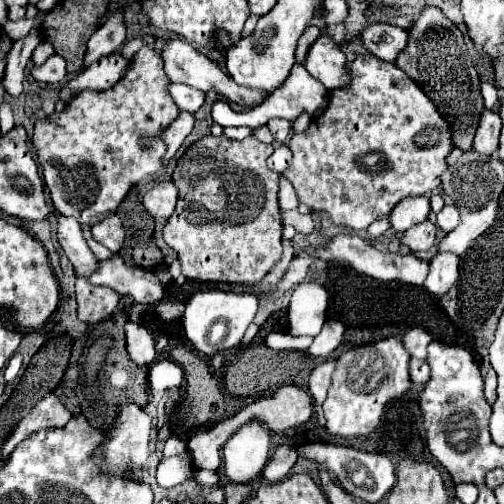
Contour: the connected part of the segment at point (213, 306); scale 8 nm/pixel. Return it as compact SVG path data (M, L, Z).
M206 290L196 292L186 306L182 316L182 326L186 338L192 342L194 350L206 356L214 356L222 350L234 348L240 344L246 328L252 324L254 314L258 310L258 298L252 294L228 294L222 290Z

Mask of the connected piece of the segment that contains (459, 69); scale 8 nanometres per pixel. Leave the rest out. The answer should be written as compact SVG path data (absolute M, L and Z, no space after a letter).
M424 8L410 30L408 46L396 58L396 66L418 82L422 92L438 106L438 112L450 124L454 148L462 152L470 150L484 110L484 98L480 94L480 76L476 76L478 70L470 60L464 34L454 28L438 8Z

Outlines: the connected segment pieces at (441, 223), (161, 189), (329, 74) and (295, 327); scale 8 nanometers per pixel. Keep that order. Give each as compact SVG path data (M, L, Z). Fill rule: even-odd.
M444 206L438 214L436 214L436 224L438 224L438 228L442 228L444 232L450 232L450 230L454 230L456 226L458 226L458 222L460 222L460 216L458 216L458 210L456 210L456 206Z
M158 182L144 194L144 208L152 218L170 218L178 200L178 190L172 182Z
M328 36L318 38L306 56L306 70L318 82L326 86L326 90L336 90L350 84L350 70L346 66L346 56L338 44L334 44Z
M304 282L292 292L288 306L288 332L294 336L316 336L322 330L328 308L328 292L320 284Z

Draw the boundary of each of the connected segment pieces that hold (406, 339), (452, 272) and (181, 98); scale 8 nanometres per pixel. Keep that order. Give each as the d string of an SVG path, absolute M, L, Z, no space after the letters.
M412 328L410 332L406 332L402 336L402 344L404 348L410 352L410 356L416 356L416 358L426 358L426 346L432 342L432 336L422 330L422 328Z
M436 254L430 264L430 274L424 282L426 290L434 296L444 296L458 280L458 256L454 254Z
M172 84L168 86L168 94L172 94L172 100L176 102L176 106L180 110L188 110L188 112L198 112L200 106L206 100L206 94L200 90L194 90L192 86L184 86L184 84Z

